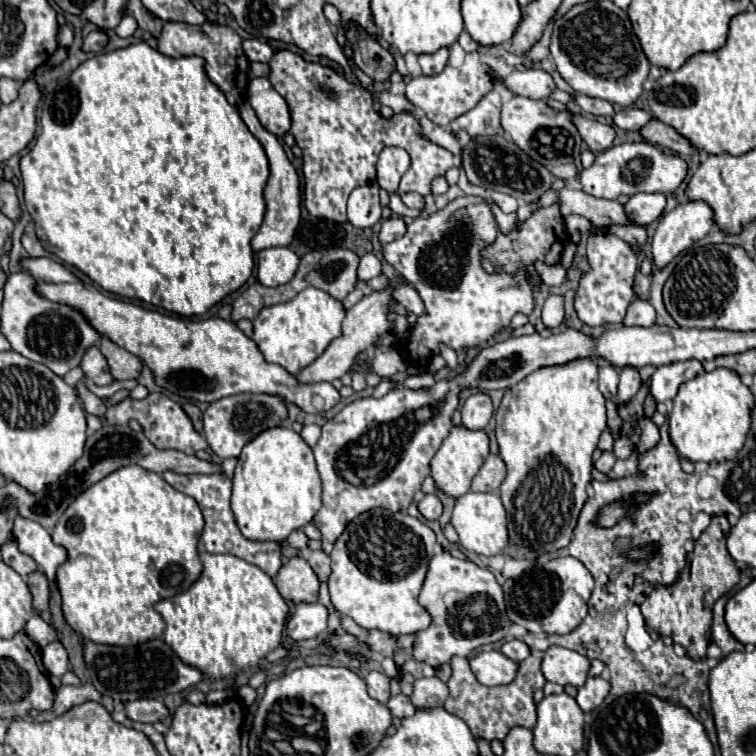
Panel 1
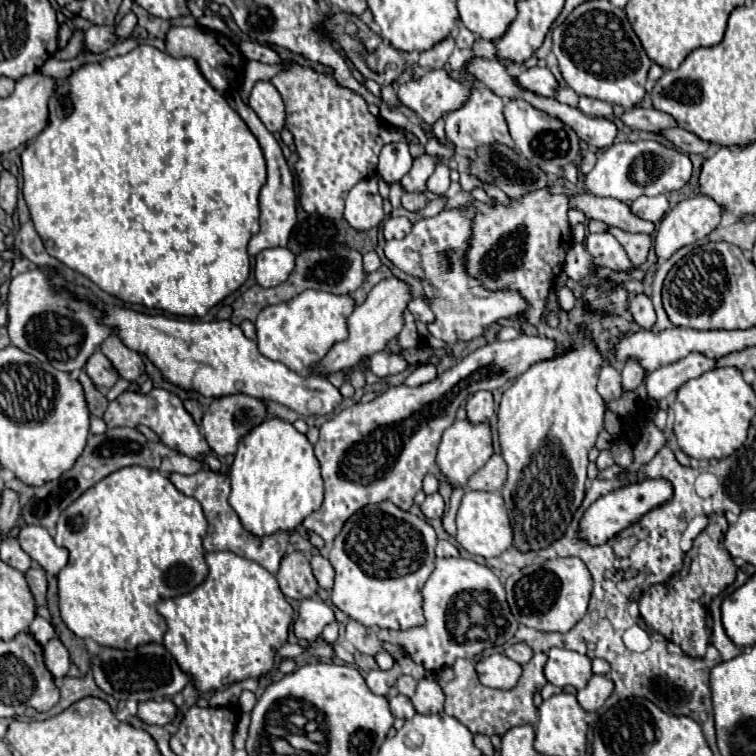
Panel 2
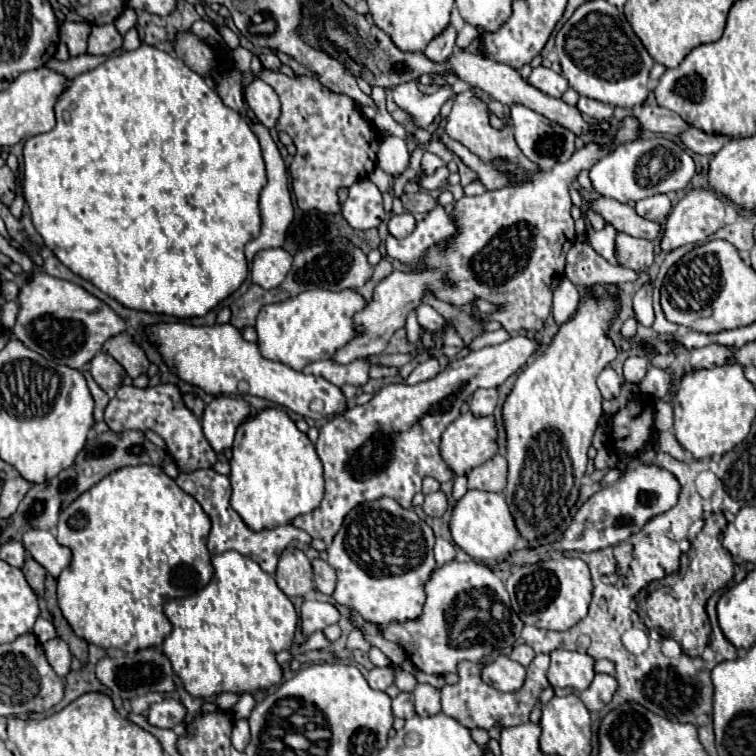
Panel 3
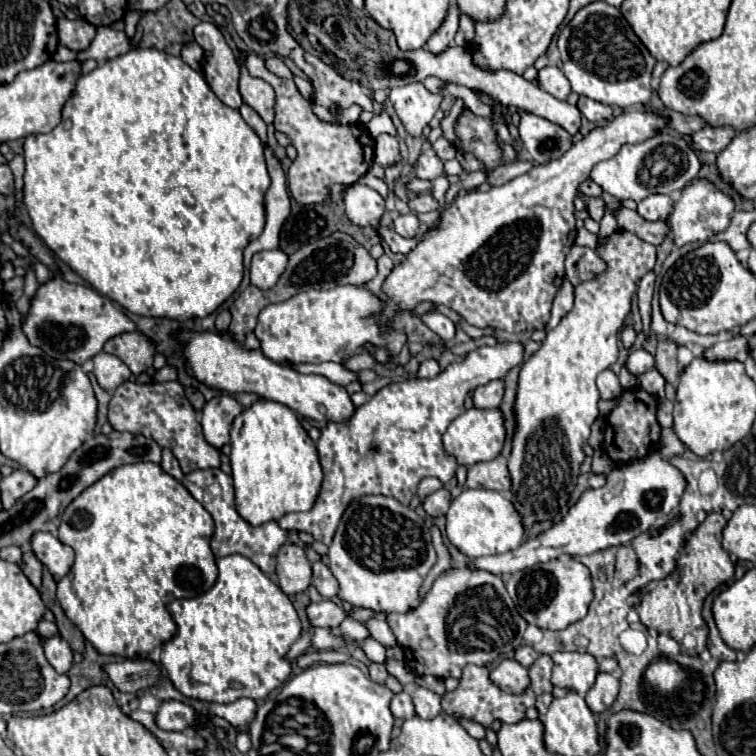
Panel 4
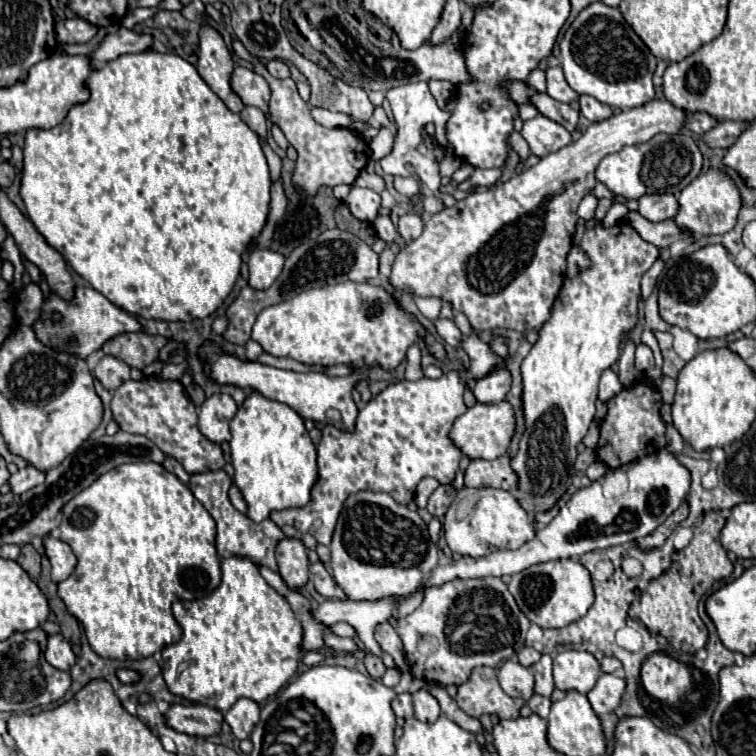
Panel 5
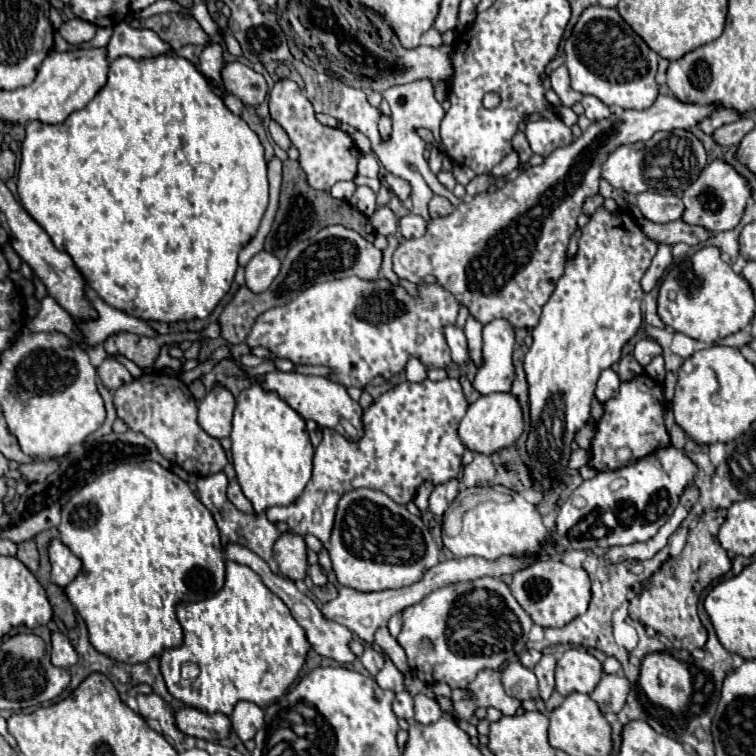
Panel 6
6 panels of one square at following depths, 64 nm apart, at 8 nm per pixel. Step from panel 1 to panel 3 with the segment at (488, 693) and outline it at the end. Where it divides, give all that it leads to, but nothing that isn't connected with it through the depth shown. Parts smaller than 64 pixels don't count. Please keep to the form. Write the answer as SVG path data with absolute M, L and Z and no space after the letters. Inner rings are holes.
M538 654L532 664L526 668L526 682L518 692L500 692L488 684L484 684L482 676L480 676L480 666L474 662L462 662L458 666L458 676L460 682L454 686L444 686L442 688L442 712L446 716L452 716L454 720L458 720L460 724L464 724L466 728L484 728L490 730L494 724L500 724L502 728L508 726L518 726L530 720L530 710L536 704L536 698L540 696L540 692L544 688L548 688L548 672L550 666L550 656L548 654Z

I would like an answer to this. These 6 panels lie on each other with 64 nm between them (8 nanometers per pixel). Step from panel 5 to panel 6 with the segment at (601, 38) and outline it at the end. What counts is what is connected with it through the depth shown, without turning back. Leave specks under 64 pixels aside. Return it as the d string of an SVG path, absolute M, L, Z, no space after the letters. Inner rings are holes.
M590 6L582 12L570 38L564 44L566 68L572 78L572 88L582 94L592 94L606 106L650 108L658 96L656 70L660 56L622 20L618 10Z

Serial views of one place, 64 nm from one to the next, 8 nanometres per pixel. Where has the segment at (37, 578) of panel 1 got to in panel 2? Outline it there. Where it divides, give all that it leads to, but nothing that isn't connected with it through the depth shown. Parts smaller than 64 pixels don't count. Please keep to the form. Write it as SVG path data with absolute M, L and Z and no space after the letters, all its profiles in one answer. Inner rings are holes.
M32 562L32 568L26 572L26 582L36 598L36 604L46 606L46 572L36 562Z

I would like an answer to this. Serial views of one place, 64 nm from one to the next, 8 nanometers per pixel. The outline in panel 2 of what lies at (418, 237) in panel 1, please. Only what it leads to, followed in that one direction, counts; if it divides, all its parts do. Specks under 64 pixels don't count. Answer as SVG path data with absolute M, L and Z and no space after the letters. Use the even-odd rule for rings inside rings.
M464 206L462 210L444 208L436 216L418 220L406 238L388 240L384 246L386 258L394 266L422 280L428 296L428 304L436 314L436 322L428 324L428 330L432 336L444 340L446 344L478 338L496 320L526 310L526 302L518 292L508 292L508 290L490 292L482 288L478 280L466 274L464 254L470 246L472 218L474 218L474 210L470 206Z

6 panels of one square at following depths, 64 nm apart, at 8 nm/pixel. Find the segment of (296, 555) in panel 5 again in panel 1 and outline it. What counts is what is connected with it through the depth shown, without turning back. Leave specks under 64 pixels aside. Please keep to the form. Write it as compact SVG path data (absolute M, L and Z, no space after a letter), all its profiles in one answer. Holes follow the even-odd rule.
M292 556L284 562L280 572L274 576L276 588L284 600L298 602L318 602L318 578L310 564L302 556Z

